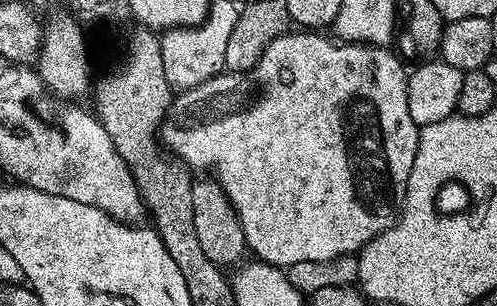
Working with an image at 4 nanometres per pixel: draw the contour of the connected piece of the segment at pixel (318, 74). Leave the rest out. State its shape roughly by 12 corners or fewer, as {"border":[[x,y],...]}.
{"border":[[289,30],[158,129],[285,270],[400,217],[393,49]]}

